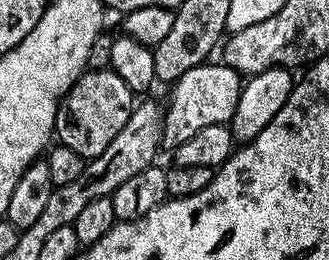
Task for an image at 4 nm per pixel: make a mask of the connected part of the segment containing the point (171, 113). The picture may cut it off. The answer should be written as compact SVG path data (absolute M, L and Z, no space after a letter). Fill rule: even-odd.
M205 62L194 66L194 70L186 70L182 78L171 85L172 93L168 96L168 104L164 108L163 143L175 146L186 142L198 130L215 124L228 124L234 110L238 106L242 77L230 65L223 62Z

